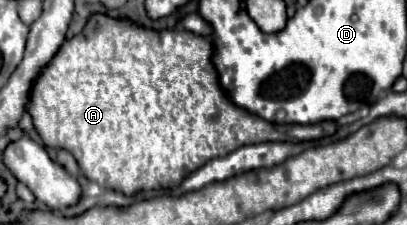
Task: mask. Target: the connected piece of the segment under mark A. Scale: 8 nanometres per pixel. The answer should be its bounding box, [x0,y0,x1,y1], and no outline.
[26,18,290,196]

